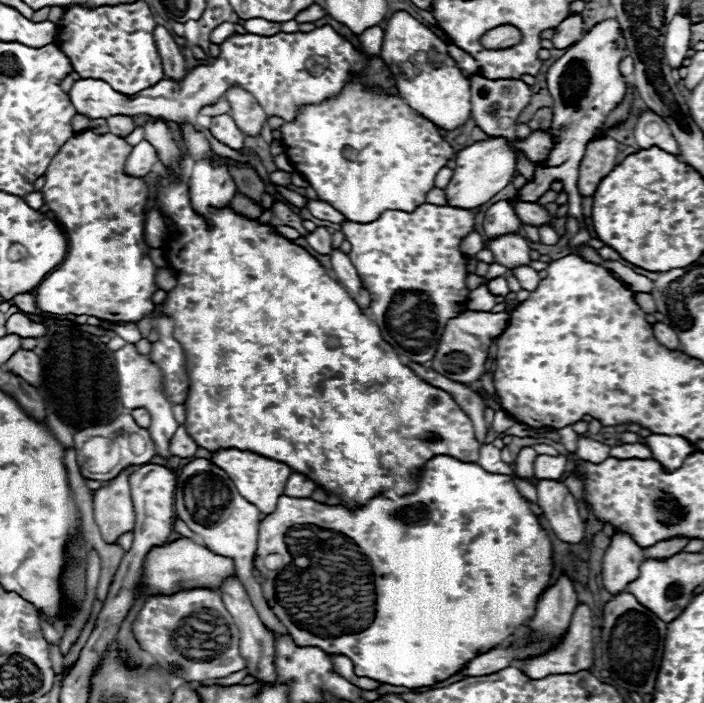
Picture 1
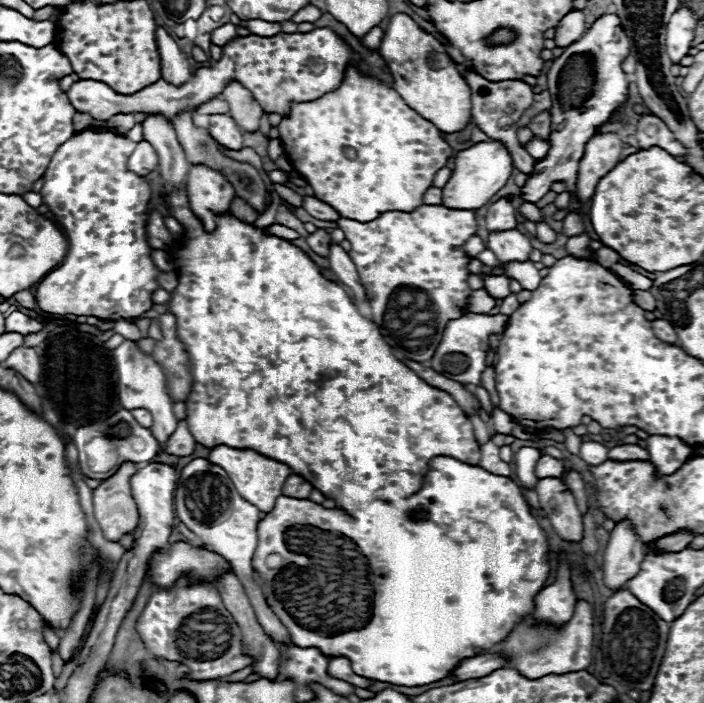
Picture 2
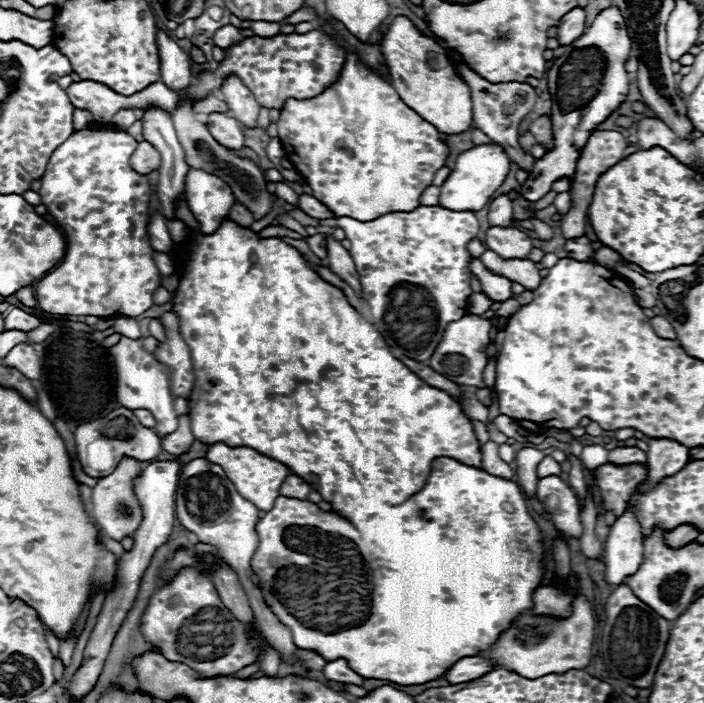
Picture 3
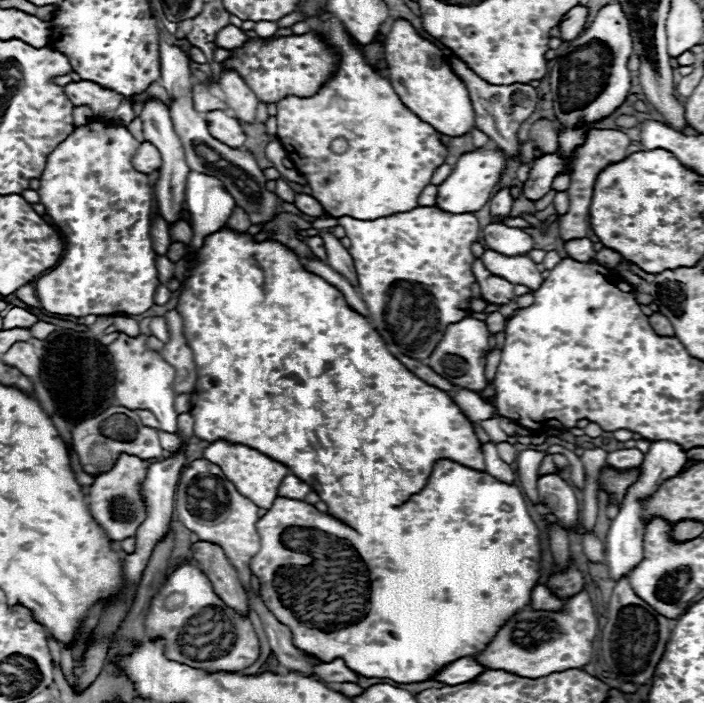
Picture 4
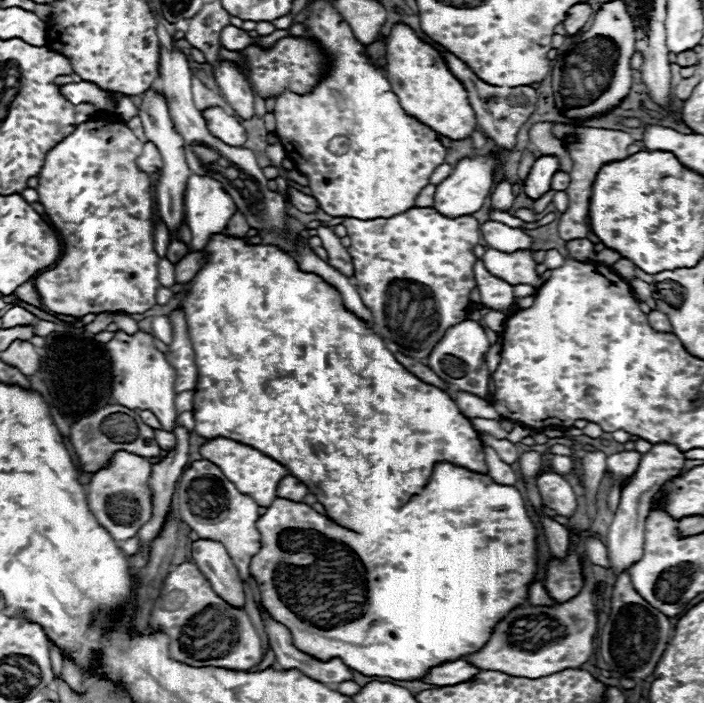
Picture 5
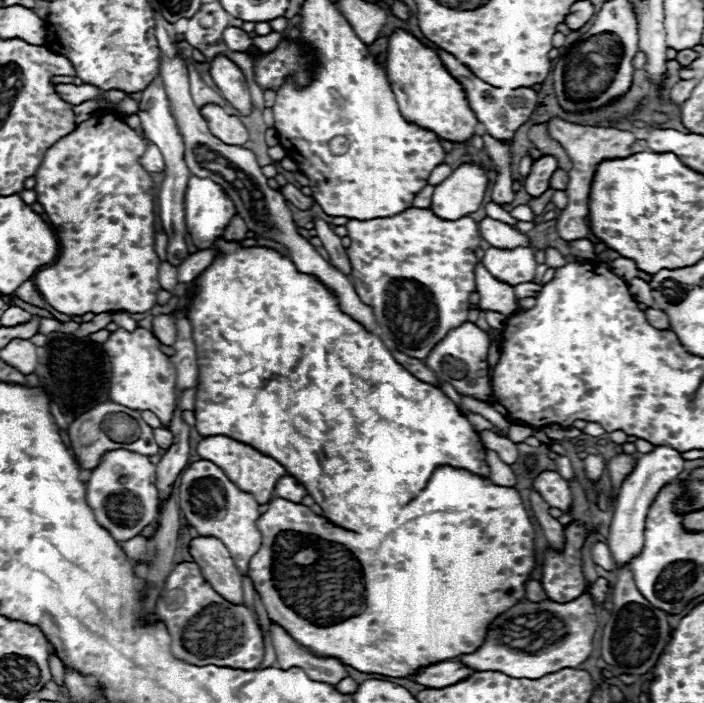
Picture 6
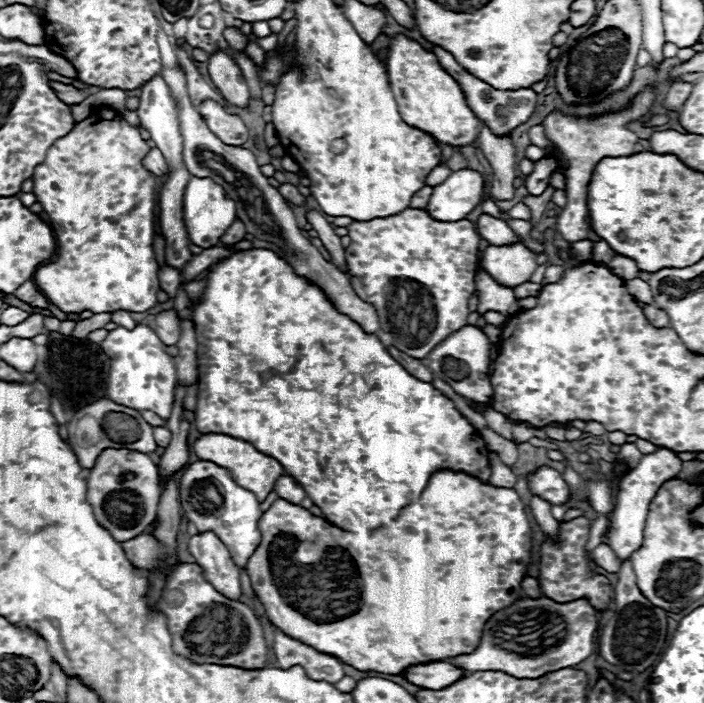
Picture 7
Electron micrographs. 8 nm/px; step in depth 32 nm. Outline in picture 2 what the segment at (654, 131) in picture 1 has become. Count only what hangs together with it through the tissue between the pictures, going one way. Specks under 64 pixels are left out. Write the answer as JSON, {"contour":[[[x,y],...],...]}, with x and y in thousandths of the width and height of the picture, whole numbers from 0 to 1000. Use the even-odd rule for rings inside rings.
{"contour":[[[912,165],[906,171],[906,179],[903,179],[903,196],[906,196],[909,211],[938,208],[938,211],[949,213],[949,219],[955,219],[960,225],[974,222],[974,211],[957,196],[952,182],[935,165]]]}

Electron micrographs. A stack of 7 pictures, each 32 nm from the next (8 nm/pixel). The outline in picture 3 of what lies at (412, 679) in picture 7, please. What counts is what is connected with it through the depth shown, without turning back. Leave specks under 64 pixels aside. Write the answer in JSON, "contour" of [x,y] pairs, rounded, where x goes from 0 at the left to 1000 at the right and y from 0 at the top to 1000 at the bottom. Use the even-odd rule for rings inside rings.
{"contour":[[[665,933],[665,936],[651,939],[645,947],[639,947],[631,956],[628,964],[636,967],[639,973],[653,973],[653,970],[665,970],[665,967],[682,964],[685,959],[690,959],[696,953],[699,953],[699,945],[690,942],[688,936],[682,936],[682,933]]]}

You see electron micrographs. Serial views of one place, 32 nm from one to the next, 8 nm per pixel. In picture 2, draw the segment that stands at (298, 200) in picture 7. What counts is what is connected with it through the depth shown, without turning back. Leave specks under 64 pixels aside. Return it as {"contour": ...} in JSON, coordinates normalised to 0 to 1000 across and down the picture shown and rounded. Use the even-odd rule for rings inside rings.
{"contour":[[[432,279],[432,282],[429,282],[429,296],[432,296],[440,307],[446,307],[446,310],[452,310],[452,313],[480,313],[480,310],[483,310],[483,304],[477,304],[466,290],[449,284],[446,279]]]}

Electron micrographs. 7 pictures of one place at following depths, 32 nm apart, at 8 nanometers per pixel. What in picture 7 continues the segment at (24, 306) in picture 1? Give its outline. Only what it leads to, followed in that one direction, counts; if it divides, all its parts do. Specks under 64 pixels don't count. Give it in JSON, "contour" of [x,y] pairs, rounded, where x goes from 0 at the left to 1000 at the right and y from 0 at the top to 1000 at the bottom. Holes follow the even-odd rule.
{"contour":[[[48,398],[34,401],[34,404],[20,415],[20,421],[23,421],[26,427],[37,430],[37,432],[45,435],[45,438],[65,438],[65,441],[71,438],[71,430],[68,430],[65,421],[57,415],[57,410],[51,407]]]}

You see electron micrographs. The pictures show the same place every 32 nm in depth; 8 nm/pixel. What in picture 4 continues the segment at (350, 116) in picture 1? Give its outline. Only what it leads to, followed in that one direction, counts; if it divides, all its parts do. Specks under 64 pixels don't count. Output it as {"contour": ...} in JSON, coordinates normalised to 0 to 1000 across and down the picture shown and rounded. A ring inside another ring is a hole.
{"contour":[[[460,14],[446,26],[449,34],[443,46],[457,51],[463,63],[477,71],[483,88],[474,108],[463,119],[457,119],[457,125],[446,137],[406,137],[392,148],[392,193],[401,208],[406,208],[406,222],[418,230],[418,239],[429,250],[435,250],[438,265],[443,267],[443,279],[474,310],[497,307],[506,313],[534,313],[543,307],[557,307],[591,296],[597,273],[611,262],[616,242],[631,233],[636,211],[625,202],[625,191],[614,179],[597,174],[597,168],[591,168],[582,156],[574,154],[554,117],[520,88],[509,63],[500,60],[494,40],[472,17]],[[474,196],[491,196],[497,213],[486,219],[472,216],[469,205]]]}

